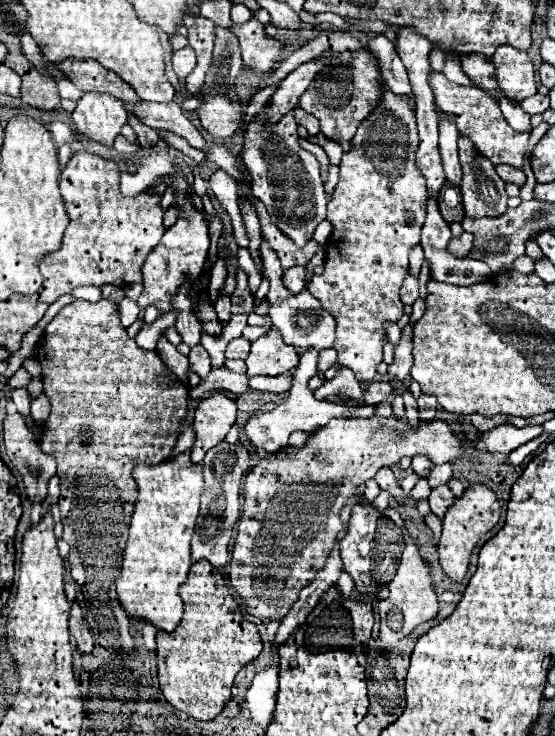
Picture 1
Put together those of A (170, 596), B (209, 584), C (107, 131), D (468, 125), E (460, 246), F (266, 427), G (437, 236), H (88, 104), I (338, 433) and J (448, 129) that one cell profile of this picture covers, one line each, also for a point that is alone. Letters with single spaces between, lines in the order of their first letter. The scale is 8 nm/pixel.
A
B
C H
D
E
F
G
I
J

